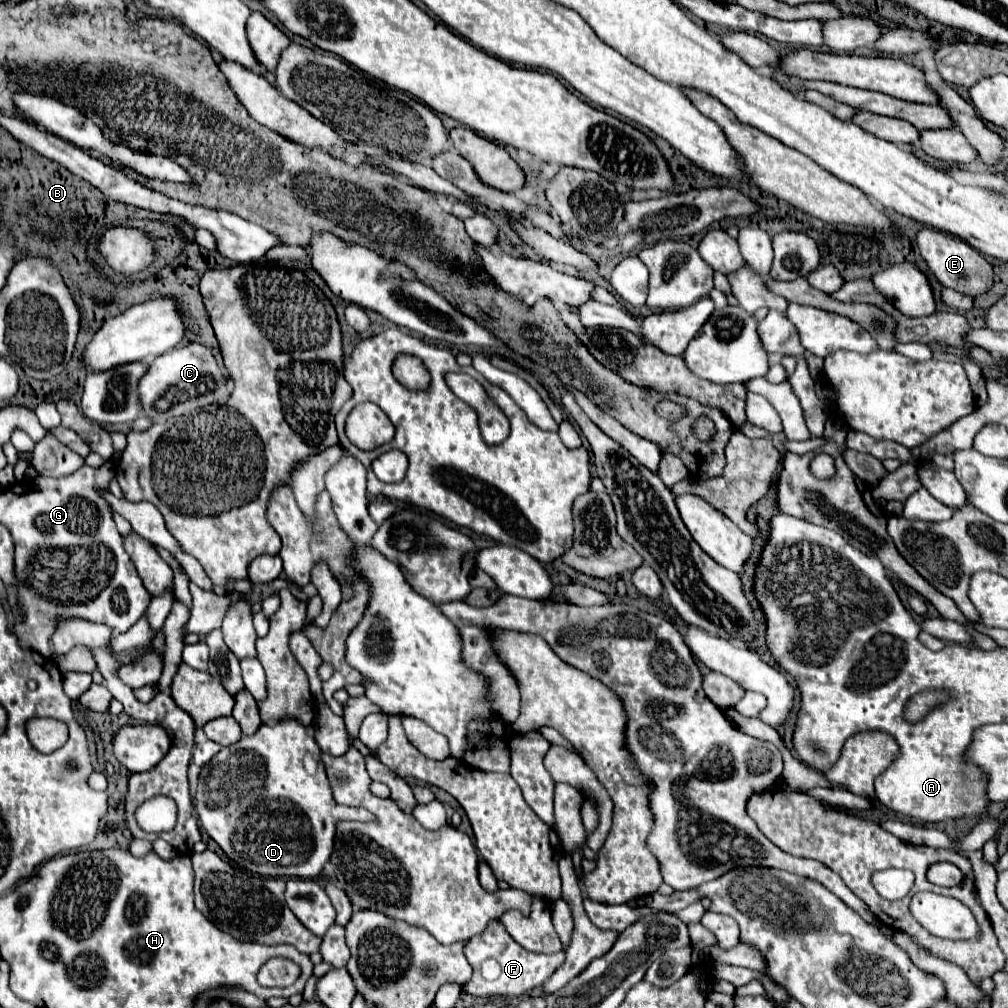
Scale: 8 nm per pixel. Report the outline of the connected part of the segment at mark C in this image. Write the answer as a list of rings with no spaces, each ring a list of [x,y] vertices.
[[[191,343],[153,359],[147,373],[139,379],[139,403],[143,415],[153,423],[169,421],[169,417],[179,417],[191,409],[215,403],[225,393],[225,385],[227,377],[217,367],[211,351],[207,351],[203,345]]]

